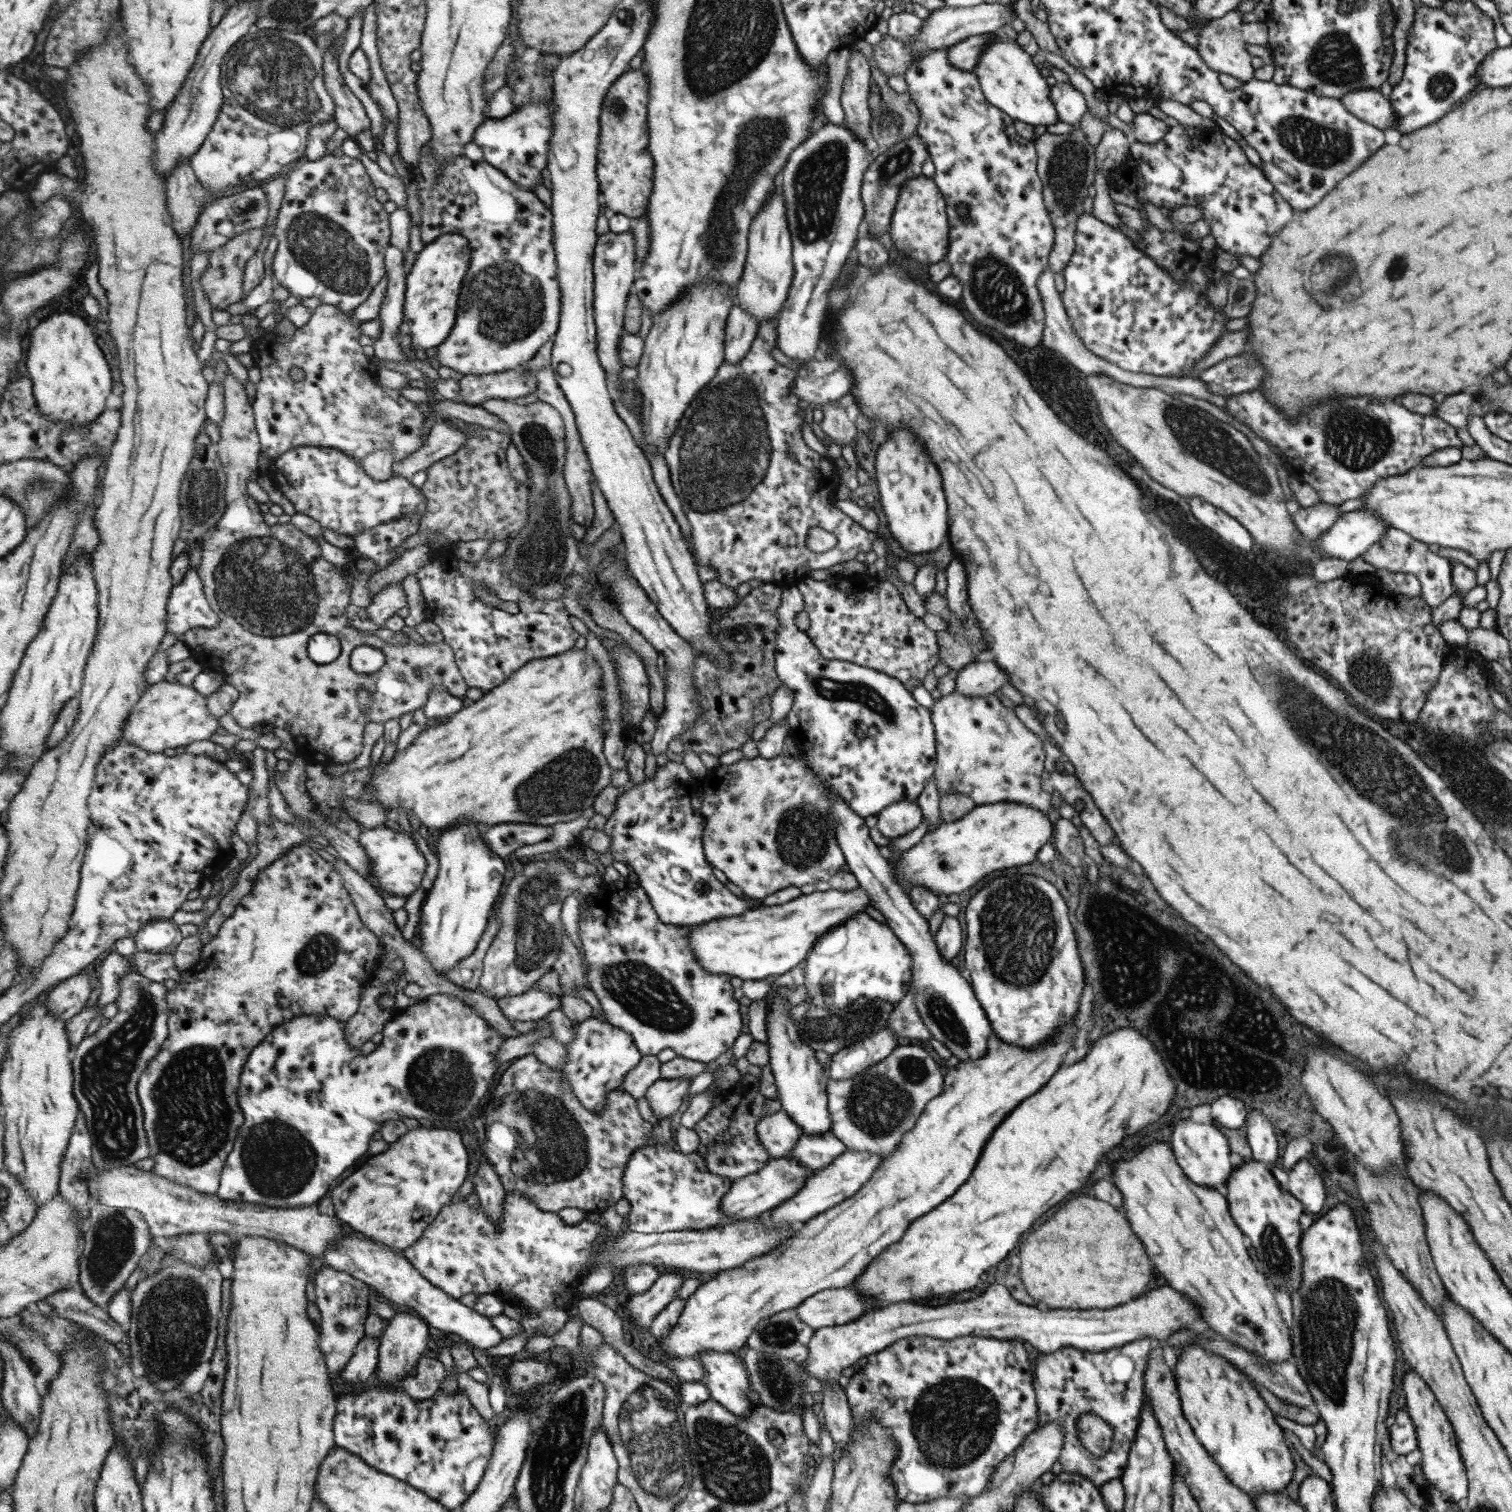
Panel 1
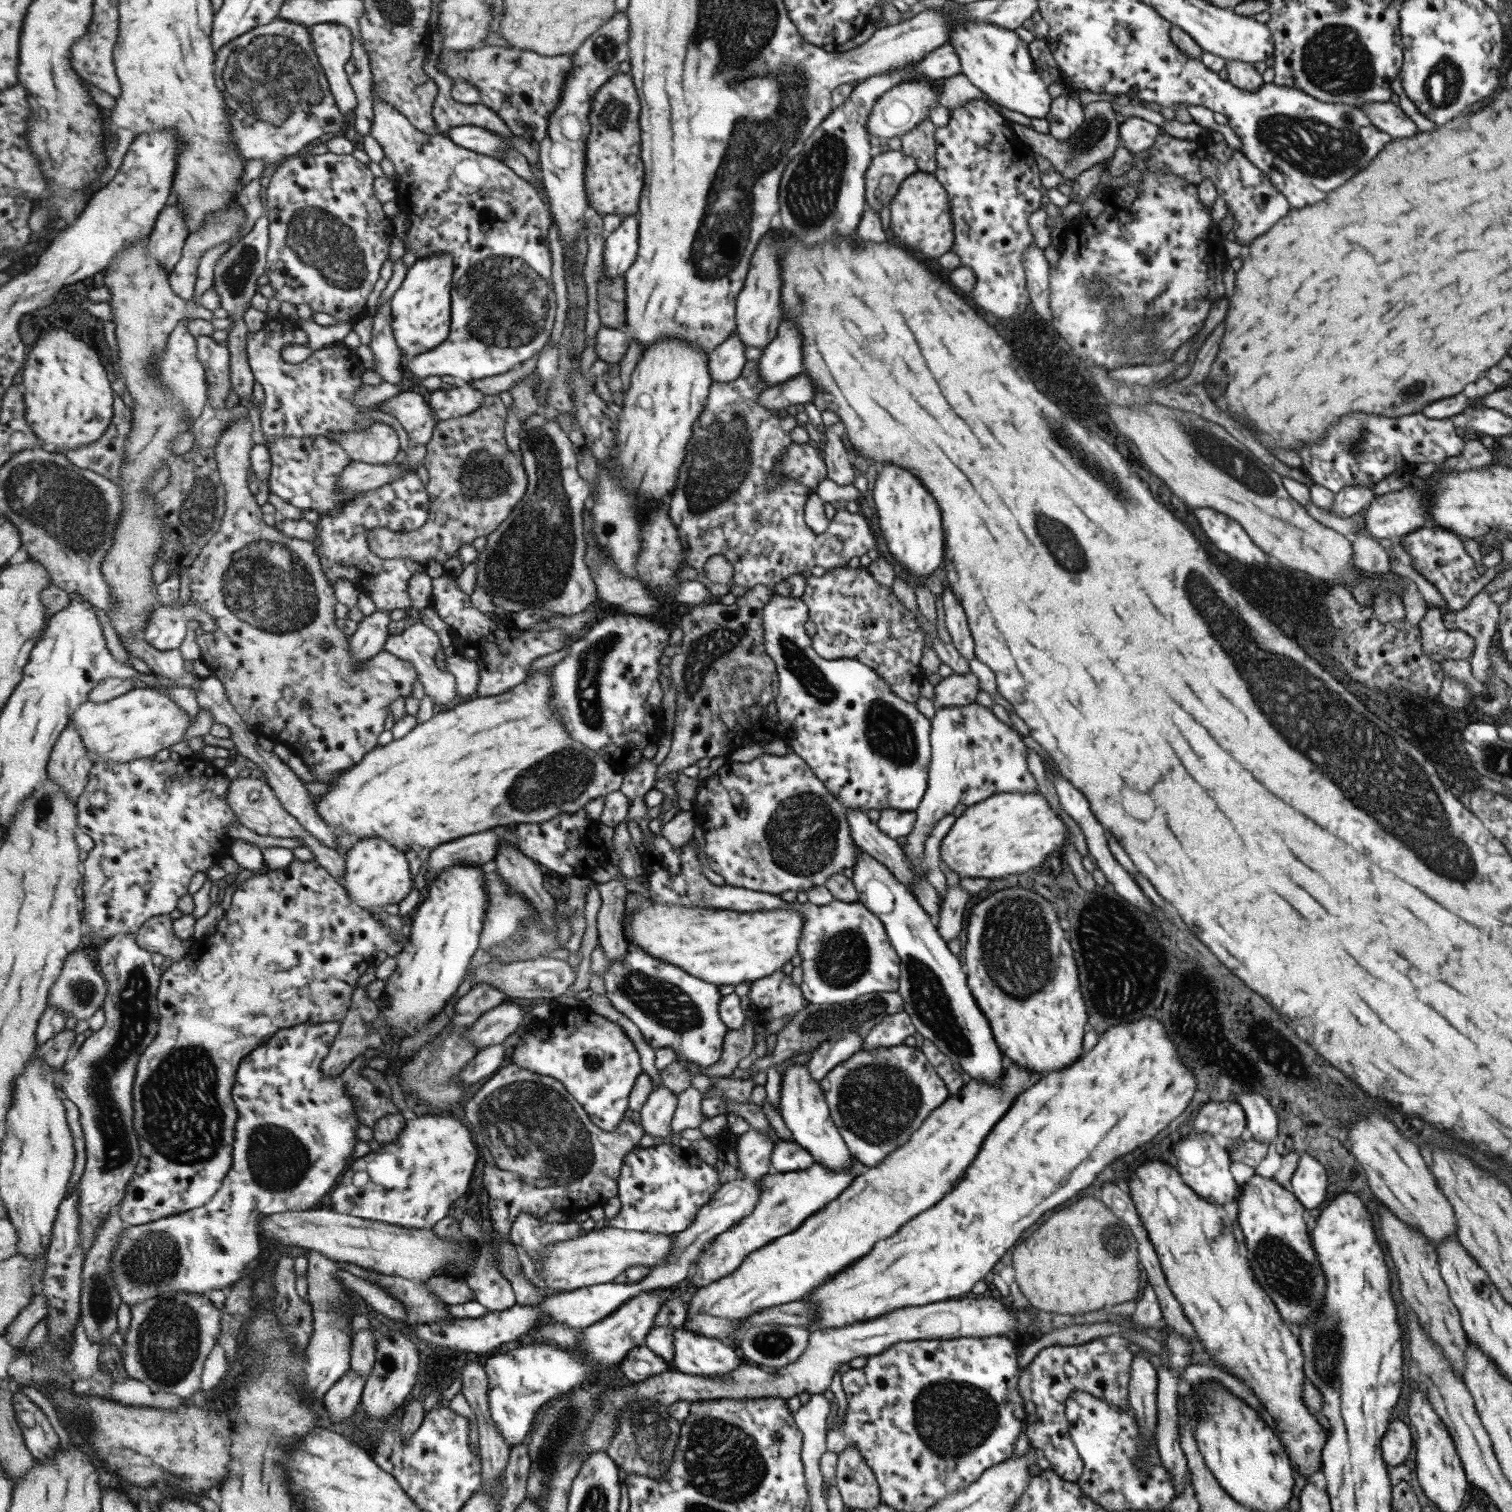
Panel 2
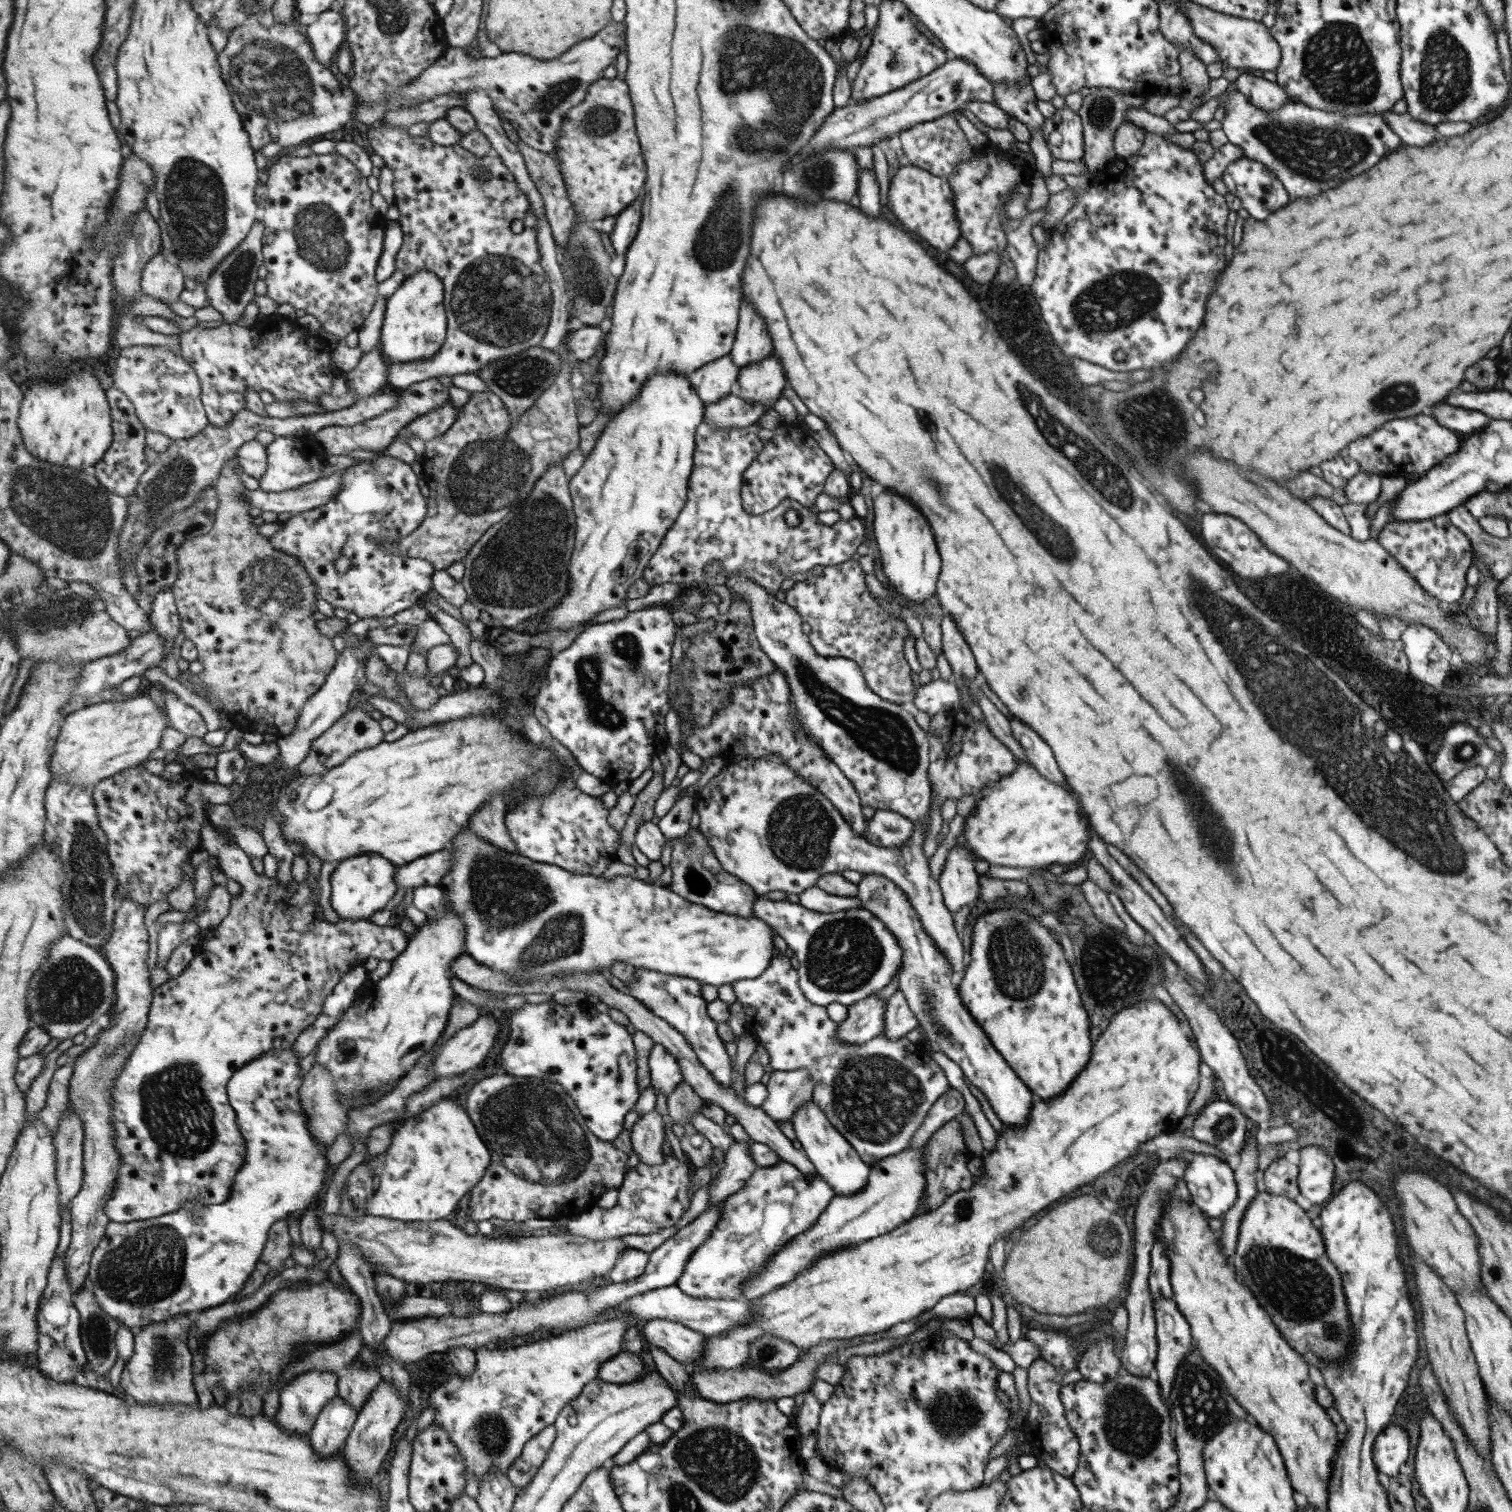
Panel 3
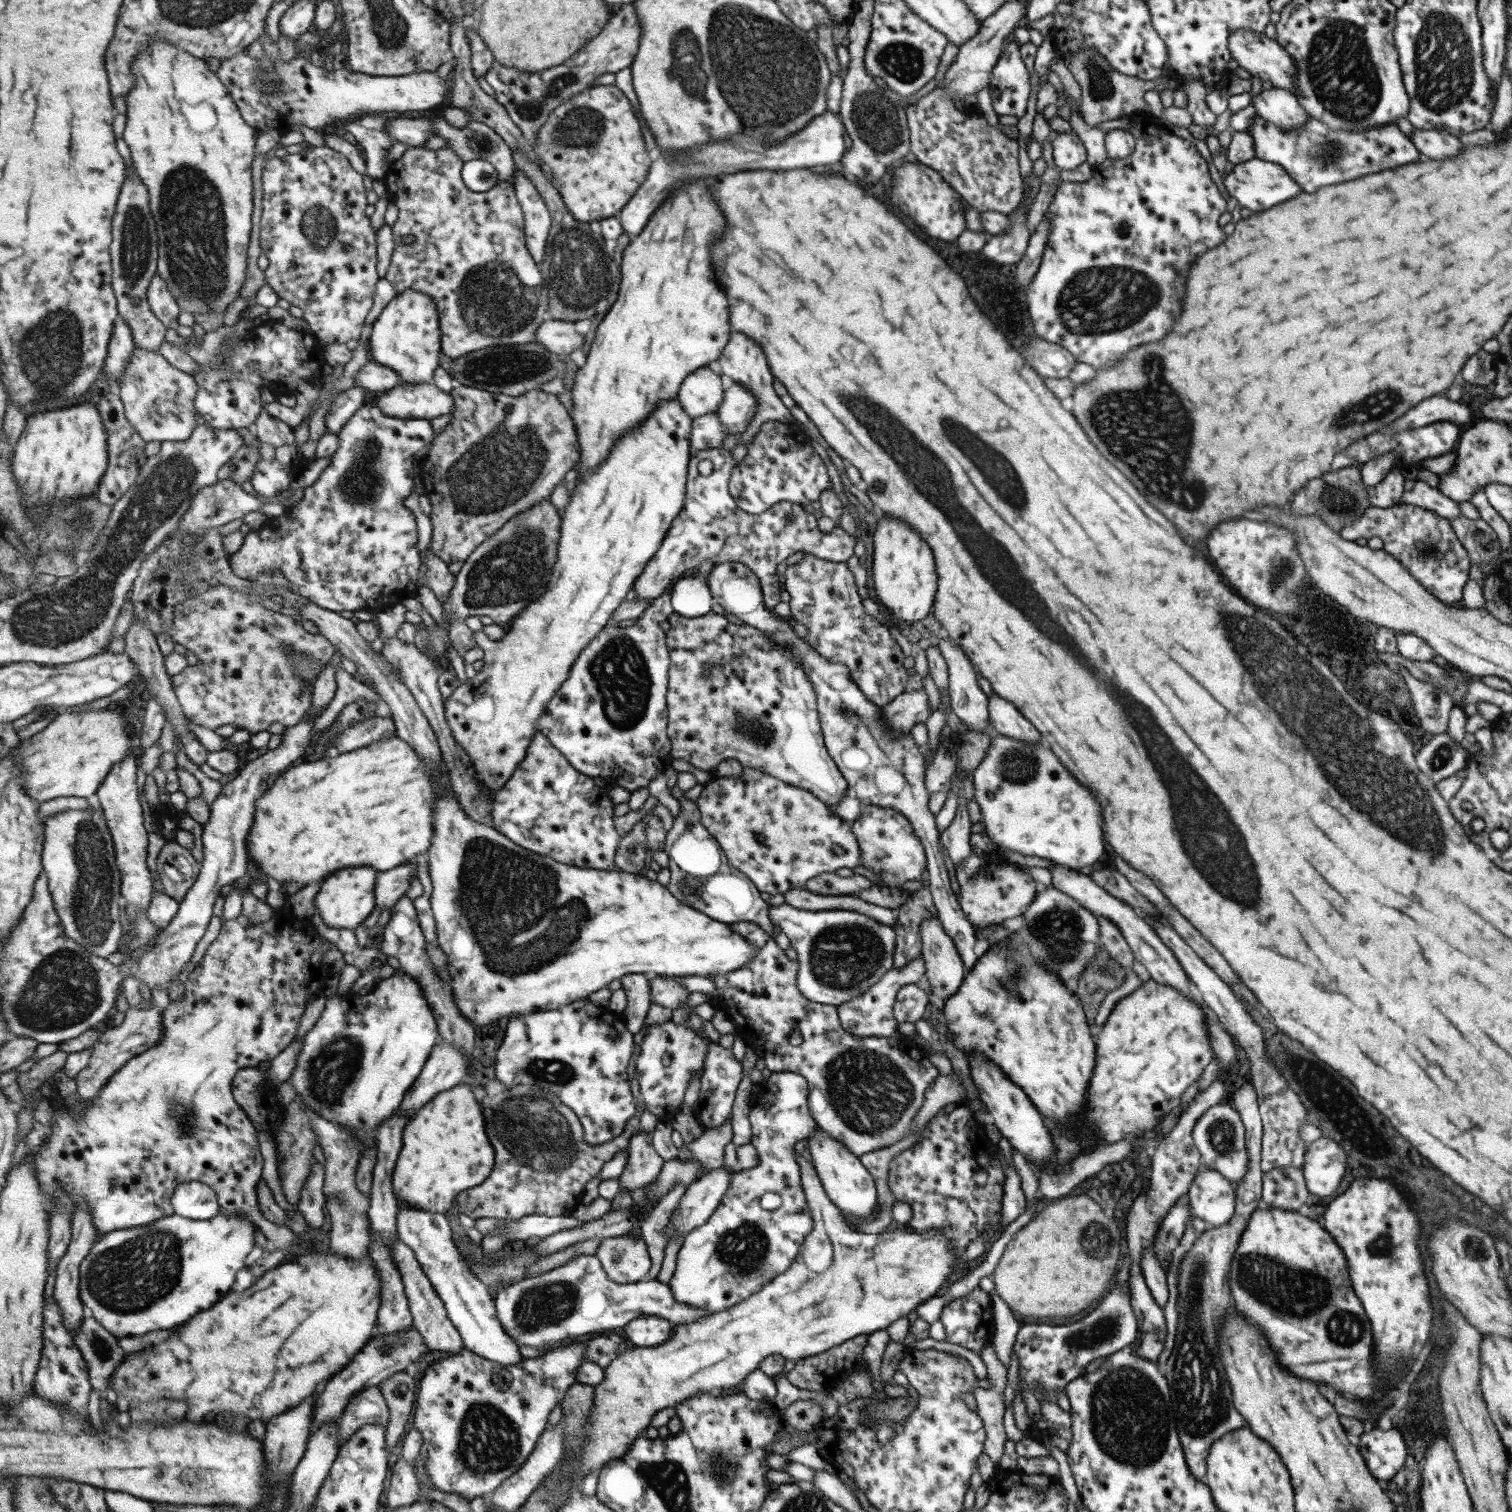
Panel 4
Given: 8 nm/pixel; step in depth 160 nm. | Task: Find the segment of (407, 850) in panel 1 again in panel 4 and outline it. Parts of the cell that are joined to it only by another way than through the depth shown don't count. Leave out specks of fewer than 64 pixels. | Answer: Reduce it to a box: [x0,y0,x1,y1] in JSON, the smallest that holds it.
[315,866,379,929]

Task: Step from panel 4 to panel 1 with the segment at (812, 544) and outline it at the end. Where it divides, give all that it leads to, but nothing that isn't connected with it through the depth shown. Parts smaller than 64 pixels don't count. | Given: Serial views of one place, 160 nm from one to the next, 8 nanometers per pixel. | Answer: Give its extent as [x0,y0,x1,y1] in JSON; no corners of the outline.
[663,318,877,589]

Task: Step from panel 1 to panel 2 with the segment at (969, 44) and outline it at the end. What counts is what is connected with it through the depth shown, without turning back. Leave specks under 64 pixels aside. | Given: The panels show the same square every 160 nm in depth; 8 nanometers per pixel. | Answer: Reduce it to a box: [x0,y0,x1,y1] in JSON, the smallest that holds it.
[912,42,959,79]

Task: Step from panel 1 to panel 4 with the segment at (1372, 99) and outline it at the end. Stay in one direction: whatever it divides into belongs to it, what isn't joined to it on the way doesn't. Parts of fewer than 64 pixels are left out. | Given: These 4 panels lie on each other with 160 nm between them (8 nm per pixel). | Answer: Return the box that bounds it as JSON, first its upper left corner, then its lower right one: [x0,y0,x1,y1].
[1409,130,1462,160]

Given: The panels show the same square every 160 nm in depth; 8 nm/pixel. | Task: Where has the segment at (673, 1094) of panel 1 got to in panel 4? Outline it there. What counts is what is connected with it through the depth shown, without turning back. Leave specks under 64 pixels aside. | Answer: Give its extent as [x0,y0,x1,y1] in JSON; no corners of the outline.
[618,1130,664,1190]

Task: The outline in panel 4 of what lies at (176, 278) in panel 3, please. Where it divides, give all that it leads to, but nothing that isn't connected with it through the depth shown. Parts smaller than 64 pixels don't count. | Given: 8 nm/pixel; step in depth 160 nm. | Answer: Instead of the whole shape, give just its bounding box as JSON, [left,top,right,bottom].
[148,274,181,329]

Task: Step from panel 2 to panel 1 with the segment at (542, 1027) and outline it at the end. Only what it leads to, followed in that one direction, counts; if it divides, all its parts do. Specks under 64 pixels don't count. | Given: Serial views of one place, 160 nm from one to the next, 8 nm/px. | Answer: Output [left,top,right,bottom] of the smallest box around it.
[561,1017,641,1115]

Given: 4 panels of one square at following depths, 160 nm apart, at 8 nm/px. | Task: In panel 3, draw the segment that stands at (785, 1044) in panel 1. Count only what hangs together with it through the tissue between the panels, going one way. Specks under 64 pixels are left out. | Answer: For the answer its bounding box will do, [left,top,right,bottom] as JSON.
[791,1100,869,1195]

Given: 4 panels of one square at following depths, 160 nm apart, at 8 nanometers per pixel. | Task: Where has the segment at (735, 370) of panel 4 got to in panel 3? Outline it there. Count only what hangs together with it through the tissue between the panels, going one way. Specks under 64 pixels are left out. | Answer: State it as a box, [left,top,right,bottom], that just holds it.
[728,299,772,368]

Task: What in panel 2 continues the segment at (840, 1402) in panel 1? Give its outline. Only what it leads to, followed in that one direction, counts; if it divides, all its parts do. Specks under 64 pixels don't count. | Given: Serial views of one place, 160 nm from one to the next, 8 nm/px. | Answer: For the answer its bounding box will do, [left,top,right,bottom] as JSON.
[834,1444,880,1510]

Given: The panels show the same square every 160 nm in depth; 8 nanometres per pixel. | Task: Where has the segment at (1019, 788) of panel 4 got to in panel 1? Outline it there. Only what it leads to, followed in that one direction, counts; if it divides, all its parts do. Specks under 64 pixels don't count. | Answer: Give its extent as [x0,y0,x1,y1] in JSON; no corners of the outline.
[892,801,1053,896]

